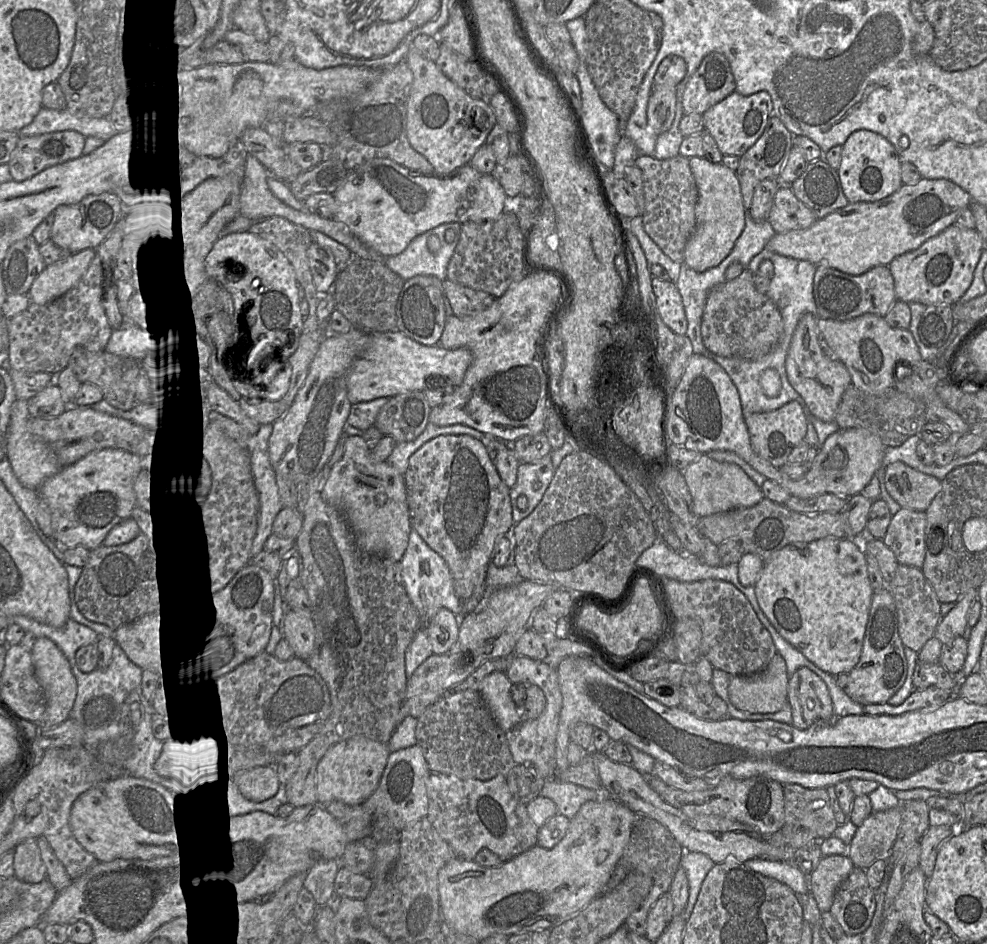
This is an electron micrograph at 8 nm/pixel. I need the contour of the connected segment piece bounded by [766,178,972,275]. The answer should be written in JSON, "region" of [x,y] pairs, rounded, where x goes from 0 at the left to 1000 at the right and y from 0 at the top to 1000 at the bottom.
{"region":[[[933,189],[925,196],[914,195],[909,202],[890,213],[860,214],[828,232],[819,242],[785,247],[776,257],[776,263],[789,270],[818,275],[826,282],[834,281],[861,291],[871,291],[887,282],[900,281],[907,272],[929,264],[938,254],[967,237],[973,224],[982,219],[984,213],[981,203],[963,191]]]}

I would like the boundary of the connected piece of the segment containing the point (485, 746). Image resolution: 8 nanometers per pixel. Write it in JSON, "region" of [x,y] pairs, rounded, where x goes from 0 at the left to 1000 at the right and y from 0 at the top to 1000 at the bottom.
{"region":[[[484,731],[445,739],[424,761],[421,781],[437,819],[493,827],[504,821],[513,822],[523,810],[513,776],[503,766]]]}

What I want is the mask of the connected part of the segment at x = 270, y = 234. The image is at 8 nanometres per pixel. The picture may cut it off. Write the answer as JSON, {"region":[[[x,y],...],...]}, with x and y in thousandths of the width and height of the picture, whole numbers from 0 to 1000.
{"region":[[[282,229],[258,234],[251,245],[276,256],[293,275],[298,284],[301,299],[303,303],[307,305],[309,316],[313,323],[313,333],[308,339],[306,354],[320,351],[324,345],[321,338],[320,328],[326,313],[324,313],[319,305],[311,272],[311,265],[317,256],[315,246],[306,238],[299,237],[290,231]]]}

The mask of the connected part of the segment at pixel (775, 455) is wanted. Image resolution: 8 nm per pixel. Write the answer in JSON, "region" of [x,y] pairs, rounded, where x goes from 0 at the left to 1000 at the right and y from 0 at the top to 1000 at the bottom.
{"region":[[[800,425],[783,435],[759,439],[754,441],[754,446],[764,479],[786,496],[794,494],[803,475],[815,467],[819,448],[814,432],[807,425]]]}

